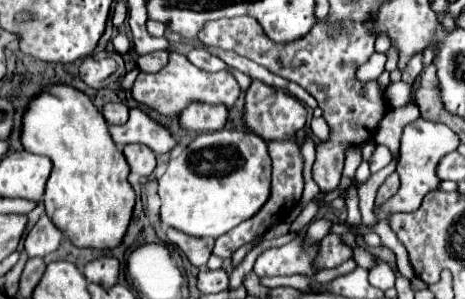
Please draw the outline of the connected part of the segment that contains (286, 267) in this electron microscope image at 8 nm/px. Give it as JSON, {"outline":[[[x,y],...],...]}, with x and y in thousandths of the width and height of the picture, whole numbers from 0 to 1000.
{"outline":[[[649,793],[628,799],[624,813],[589,833],[572,833],[546,880],[555,926],[594,926],[594,920],[675,920],[671,866],[680,853],[680,819],[649,833]]]}

